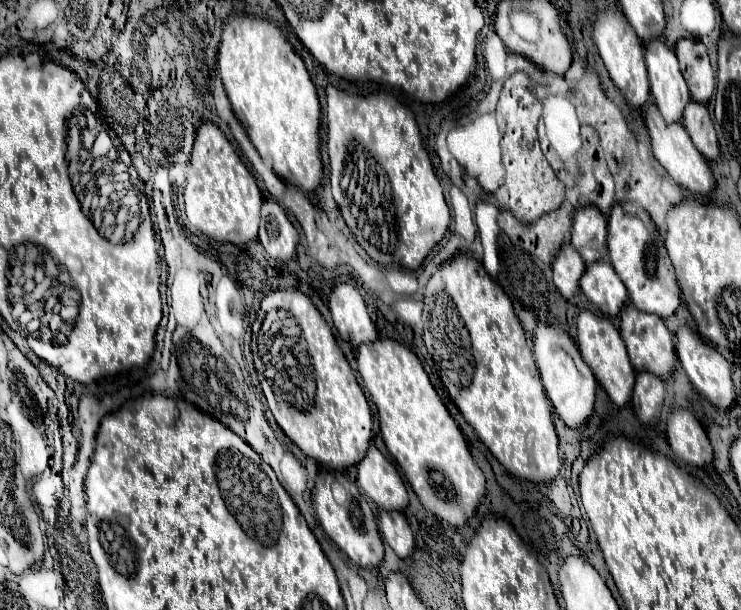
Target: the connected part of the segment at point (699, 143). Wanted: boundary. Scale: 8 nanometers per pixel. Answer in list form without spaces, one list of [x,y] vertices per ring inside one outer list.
[[[696,101],[688,103],[688,109],[684,109],[684,129],[688,131],[696,149],[702,155],[706,155],[708,161],[718,159],[720,149],[718,149],[716,131],[710,119],[710,113],[702,103],[696,103]]]

